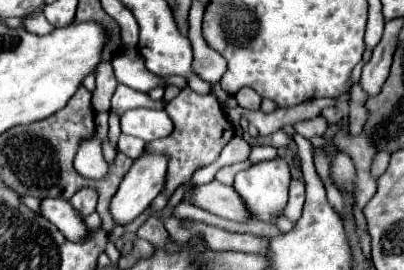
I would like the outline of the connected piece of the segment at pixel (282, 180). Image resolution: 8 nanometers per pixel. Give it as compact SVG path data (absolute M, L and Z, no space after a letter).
M272 159L256 163L244 171L240 171L234 179L234 189L242 197L244 207L248 207L248 213L252 219L274 223L274 219L284 211L288 201L288 185L290 185L290 167L284 159Z

